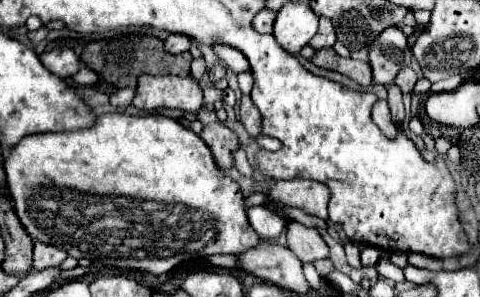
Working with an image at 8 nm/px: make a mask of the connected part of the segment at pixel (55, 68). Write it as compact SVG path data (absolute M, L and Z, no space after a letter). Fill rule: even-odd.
M53 49L41 53L41 63L61 79L73 77L81 69L81 61L73 49Z

